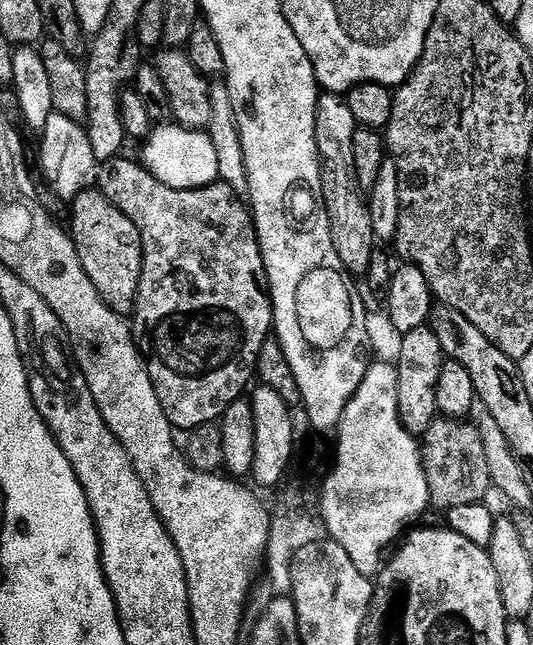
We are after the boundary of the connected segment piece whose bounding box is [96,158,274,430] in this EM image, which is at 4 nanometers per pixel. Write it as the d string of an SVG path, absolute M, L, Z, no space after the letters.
M115 158L107 160L99 165L96 174L96 184L102 194L106 194L106 198L110 198L110 202L114 202L114 206L118 206L118 210L122 210L122 214L126 214L126 218L130 218L130 222L134 222L134 226L138 226L138 234L142 238L142 250L144 251L144 265L142 266L142 274L140 275L140 293L136 299L136 311L134 313L135 331L144 339L143 347L149 348L151 355L161 360L168 360L168 364L172 364L172 368L176 368L176 372L180 372L180 376L204 376L204 384L200 384L200 388L204 388L204 400L200 400L200 404L196 404L196 408L168 408L166 418L172 423L173 429L191 430L219 421L224 411L228 409L235 400L241 399L245 395L244 387L251 380L254 380L256 370L256 359L260 356L262 346L270 338L273 331L272 323L272 297L266 291L266 277L264 275L264 259L260 253L260 243L256 237L256 225L252 223L252 214L249 205L242 199L241 193L231 188L230 185L217 182L208 184L204 188L191 188L190 190L174 190L170 186L166 186L162 182L158 182L158 178L154 178L144 167L143 163L132 160L122 160L123 158Z

